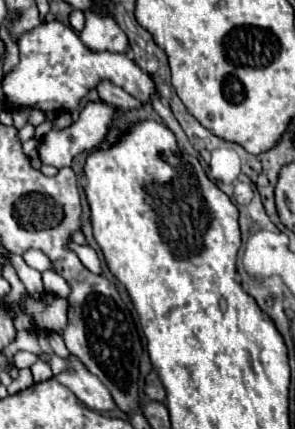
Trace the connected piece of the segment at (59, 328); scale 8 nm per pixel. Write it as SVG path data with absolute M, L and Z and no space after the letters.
M27 297L25 309L33 317L37 329L55 329L57 333L63 333L67 321L67 299L53 297L49 303L45 303Z

